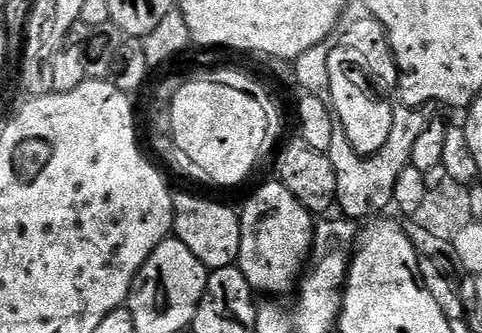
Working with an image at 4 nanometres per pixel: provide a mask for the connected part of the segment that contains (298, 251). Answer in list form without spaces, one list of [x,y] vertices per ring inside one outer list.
[[[279,181],[260,187],[239,208],[240,257],[238,266],[253,292],[278,297],[297,286],[310,258],[314,216]]]

